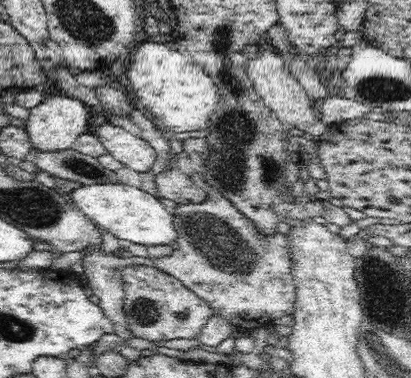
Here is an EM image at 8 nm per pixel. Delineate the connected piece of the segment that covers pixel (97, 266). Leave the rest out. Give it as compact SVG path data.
M89 245L85 247L86 253L81 257L81 262L84 267L84 274L88 279L88 285L93 290L93 293L99 298L99 307L103 309L103 313L113 322L114 333L129 340L131 330L127 328L127 318L125 318L124 306L124 287L122 286L123 278L122 271L125 265L131 263L123 263L125 259L119 259L112 253L107 254L101 250L100 245Z

